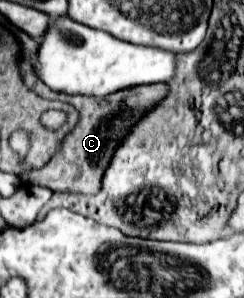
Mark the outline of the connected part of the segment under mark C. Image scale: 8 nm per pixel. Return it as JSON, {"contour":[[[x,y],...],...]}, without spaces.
{"contour":[[[24,62],[24,82],[32,90],[36,90],[36,94],[40,94],[42,98],[62,100],[76,106],[80,112],[80,120],[76,128],[66,136],[60,154],[52,156],[50,164],[46,164],[42,170],[22,174],[20,178],[26,184],[40,184],[50,188],[52,192],[72,192],[72,194],[88,194],[88,196],[98,194],[102,174],[106,172],[106,166],[110,166],[110,158],[114,156],[114,150],[118,150],[118,142],[122,142],[122,138],[130,134],[130,126],[134,126],[134,122],[138,122],[138,118],[142,118],[146,110],[152,110],[154,106],[158,106],[158,102],[162,102],[162,98],[166,98],[168,86],[166,84],[134,86],[134,88],[108,94],[104,98],[84,96],[84,94],[62,94],[50,90],[36,74],[30,72],[28,66],[30,64]]]}

